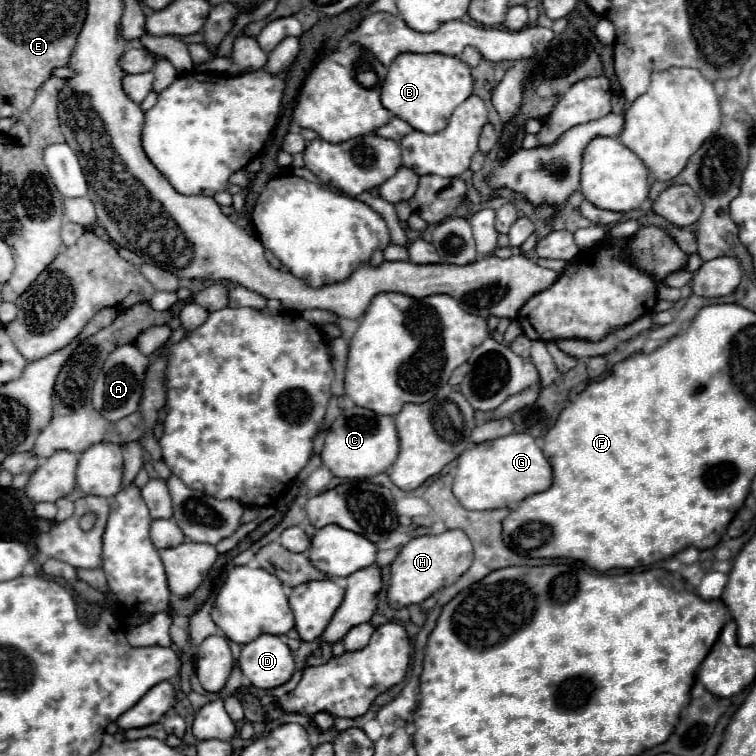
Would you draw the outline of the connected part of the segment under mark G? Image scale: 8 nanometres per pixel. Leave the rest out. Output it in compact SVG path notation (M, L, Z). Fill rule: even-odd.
M509 434L463 452L457 464L453 494L467 510L491 510L515 506L523 498L551 486L551 464L529 434Z

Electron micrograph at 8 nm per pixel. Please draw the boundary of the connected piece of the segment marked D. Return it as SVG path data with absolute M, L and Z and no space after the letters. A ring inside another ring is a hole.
M261 634L253 642L245 644L241 648L239 666L249 682L263 690L285 684L295 672L289 646L281 636L273 634Z

